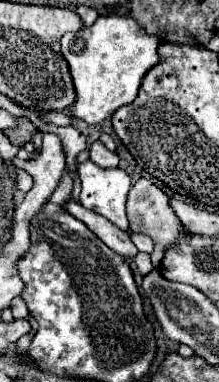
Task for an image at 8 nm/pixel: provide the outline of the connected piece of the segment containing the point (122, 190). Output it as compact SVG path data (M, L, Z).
M93 161L79 165L81 205L103 215L121 231L129 231L125 201L131 189L131 177L123 169L103 169Z

